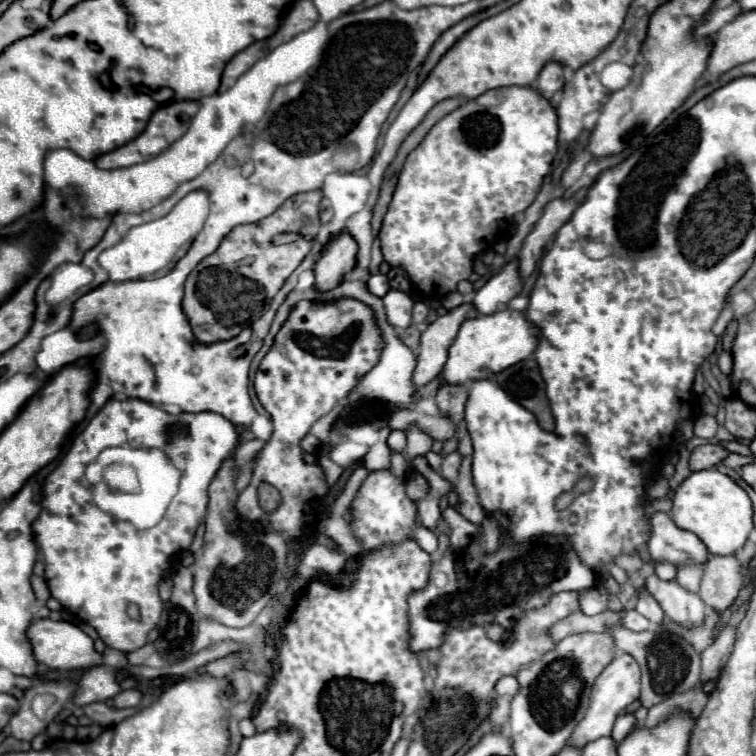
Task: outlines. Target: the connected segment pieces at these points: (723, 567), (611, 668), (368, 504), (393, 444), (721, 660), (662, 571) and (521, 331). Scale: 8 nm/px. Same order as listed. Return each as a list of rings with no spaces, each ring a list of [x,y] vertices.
[[[712,556],[706,562],[698,590],[698,596],[704,600],[704,604],[714,608],[716,612],[724,612],[726,608],[730,608],[730,604],[734,604],[740,588],[742,574],[736,556]]]
[[[620,654],[616,656],[604,670],[602,674],[598,676],[598,680],[594,682],[592,686],[592,692],[590,692],[590,704],[588,704],[588,710],[586,710],[586,716],[582,718],[582,722],[574,728],[568,744],[574,746],[574,748],[584,748],[588,742],[592,740],[598,740],[602,736],[610,736],[612,734],[612,726],[618,718],[618,714],[628,706],[632,704],[634,700],[638,700],[638,694],[640,694],[640,668],[638,668],[638,662],[630,656],[630,654]]]
[[[390,470],[370,472],[362,488],[358,490],[354,502],[350,504],[350,510],[354,514],[350,528],[364,542],[364,552],[370,552],[382,544],[392,544],[412,538],[412,526],[414,522],[418,522],[416,504],[406,496],[406,482],[396,478]]]
[[[400,430],[390,432],[390,436],[388,436],[388,448],[392,452],[404,452],[404,448],[406,448],[406,434],[400,432]]]
[[[724,628],[714,644],[702,652],[702,670],[700,670],[700,684],[704,686],[706,682],[714,680],[720,676],[720,670],[724,668],[726,660],[730,658],[732,646],[734,646],[734,628]]]
[[[656,562],[656,576],[660,580],[674,580],[676,578],[676,568],[672,564],[664,564],[664,562]]]
[[[502,310],[490,316],[478,316],[466,320],[450,346],[448,360],[442,368],[442,382],[450,386],[466,384],[472,380],[486,380],[494,374],[506,370],[508,366],[526,360],[538,346],[538,328],[532,326],[522,312]]]

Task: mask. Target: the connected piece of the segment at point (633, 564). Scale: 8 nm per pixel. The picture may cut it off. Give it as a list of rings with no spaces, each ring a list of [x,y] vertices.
[[[620,556],[620,558],[616,560],[616,564],[618,564],[622,570],[626,570],[628,574],[630,574],[630,572],[636,574],[636,572],[640,572],[640,568],[642,568],[640,556]]]

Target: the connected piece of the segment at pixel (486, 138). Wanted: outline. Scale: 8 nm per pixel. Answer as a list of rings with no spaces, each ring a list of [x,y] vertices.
[[[506,86],[506,88],[494,88],[494,90],[488,90],[486,94],[474,98],[474,100],[468,100],[464,102],[458,110],[450,112],[448,116],[444,116],[440,122],[434,124],[434,128],[426,134],[426,138],[422,140],[422,144],[410,152],[410,156],[406,158],[404,166],[402,166],[402,172],[398,176],[398,184],[396,184],[396,190],[394,190],[394,196],[392,196],[392,202],[390,202],[390,208],[384,216],[384,222],[382,222],[382,228],[380,228],[380,248],[382,248],[382,254],[384,254],[384,260],[394,266],[394,268],[400,268],[408,274],[408,278],[412,280],[412,284],[416,284],[428,298],[432,300],[444,300],[450,292],[456,292],[456,286],[460,280],[468,280],[470,274],[472,274],[472,262],[474,262],[474,256],[478,252],[482,252],[484,244],[488,238],[492,238],[498,230],[502,230],[504,226],[508,226],[516,214],[524,212],[536,198],[544,178],[550,174],[552,170],[552,160],[556,156],[556,140],[558,140],[558,116],[556,116],[556,110],[550,106],[548,100],[544,100],[538,90],[530,88],[530,86]]]

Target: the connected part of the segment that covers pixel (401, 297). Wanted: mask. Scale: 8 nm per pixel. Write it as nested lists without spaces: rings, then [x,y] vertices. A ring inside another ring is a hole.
[[[390,290],[384,298],[384,308],[386,308],[386,318],[394,328],[408,328],[412,324],[412,298],[406,292]]]

